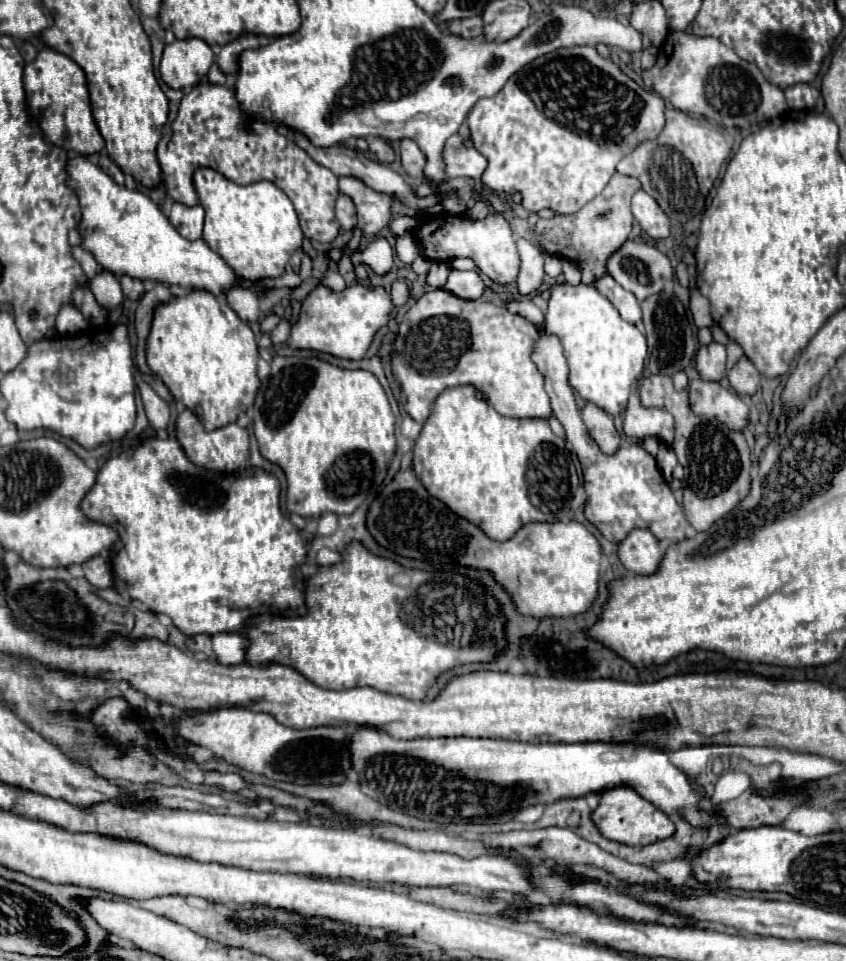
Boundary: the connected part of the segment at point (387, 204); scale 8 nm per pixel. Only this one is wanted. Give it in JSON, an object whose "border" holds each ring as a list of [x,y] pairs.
{"border":[[[339,177],[339,191],[349,195],[357,207],[357,227],[363,237],[375,237],[391,221],[393,197],[365,187],[355,177]]]}

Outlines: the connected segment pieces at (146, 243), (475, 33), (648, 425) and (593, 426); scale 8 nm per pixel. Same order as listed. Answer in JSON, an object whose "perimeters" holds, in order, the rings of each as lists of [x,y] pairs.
{"perimeters":[[[[87,157],[71,159],[67,163],[67,171],[67,185],[77,191],[81,201],[81,247],[85,245],[85,249],[93,253],[103,269],[109,269],[113,275],[129,275],[141,281],[151,279],[187,289],[205,289],[217,297],[225,295],[237,285],[245,289],[259,289],[257,281],[239,277],[223,257],[207,247],[203,239],[183,239],[149,195],[117,185],[99,165]]],[[[481,17],[453,19],[449,23],[449,33],[459,35],[463,39],[479,39],[483,35],[483,19]]],[[[629,399],[625,417],[623,417],[623,431],[627,437],[637,441],[657,439],[659,443],[671,445],[673,441],[673,417],[661,409],[647,409],[639,403],[639,399]]],[[[587,403],[581,409],[581,415],[583,415],[583,423],[587,425],[591,437],[601,447],[601,451],[607,453],[607,455],[609,453],[615,453],[621,439],[619,439],[619,433],[615,431],[613,417],[609,417],[603,409],[599,409],[593,403]]]]}

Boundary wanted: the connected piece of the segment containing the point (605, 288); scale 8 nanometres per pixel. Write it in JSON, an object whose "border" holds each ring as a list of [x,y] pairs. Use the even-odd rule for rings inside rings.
{"border":[[[603,275],[601,279],[597,279],[595,287],[599,289],[601,295],[605,295],[613,303],[613,307],[619,311],[619,315],[623,319],[627,319],[631,325],[639,325],[641,323],[643,313],[641,313],[639,301],[635,299],[635,295],[631,295],[619,283],[615,283],[615,279],[611,275]]]}

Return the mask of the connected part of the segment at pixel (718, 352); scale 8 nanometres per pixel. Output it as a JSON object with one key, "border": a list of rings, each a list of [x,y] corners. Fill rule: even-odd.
{"border":[[[709,343],[699,347],[697,357],[697,373],[701,375],[701,379],[705,381],[721,381],[725,377],[725,363],[727,363],[727,351],[721,343]]]}

